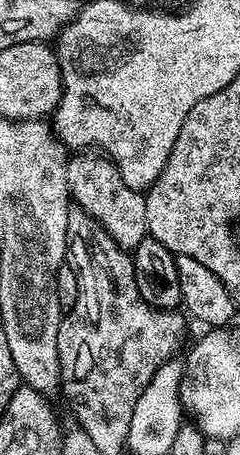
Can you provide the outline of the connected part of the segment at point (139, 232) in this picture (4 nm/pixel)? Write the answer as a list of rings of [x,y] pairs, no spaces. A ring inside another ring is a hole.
[[[98,159],[102,160],[96,161],[95,164],[67,163],[66,177],[68,178],[73,203],[77,207],[84,209],[118,243],[120,248],[133,250],[148,235],[146,230],[146,197],[139,189],[127,186],[120,174],[120,170],[109,159]]]

